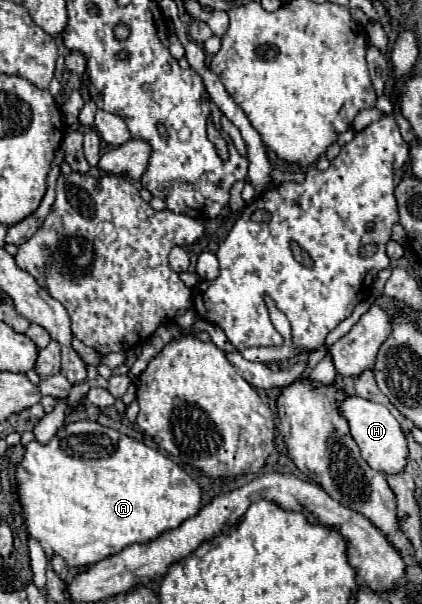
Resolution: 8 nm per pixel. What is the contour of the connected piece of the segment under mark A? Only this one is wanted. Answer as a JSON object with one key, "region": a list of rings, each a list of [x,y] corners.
{"region":[[[74,421],[74,423],[66,423],[62,429],[58,429],[58,433],[46,443],[38,443],[36,439],[30,441],[24,449],[24,455],[22,455],[22,461],[16,465],[16,495],[18,495],[18,501],[22,505],[22,521],[24,521],[24,527],[28,531],[28,535],[32,539],[36,539],[44,553],[46,553],[46,559],[50,561],[54,555],[60,555],[70,569],[78,569],[78,567],[86,567],[86,565],[92,565],[108,555],[114,555],[118,551],[122,551],[124,547],[132,545],[132,543],[150,543],[154,541],[158,535],[162,535],[164,531],[170,531],[170,529],[176,529],[182,521],[194,517],[198,511],[200,511],[200,505],[202,505],[202,493],[200,493],[200,487],[198,483],[182,469],[178,467],[172,459],[168,459],[164,453],[136,441],[136,439],[130,439],[110,427],[102,427],[94,421]]]}

